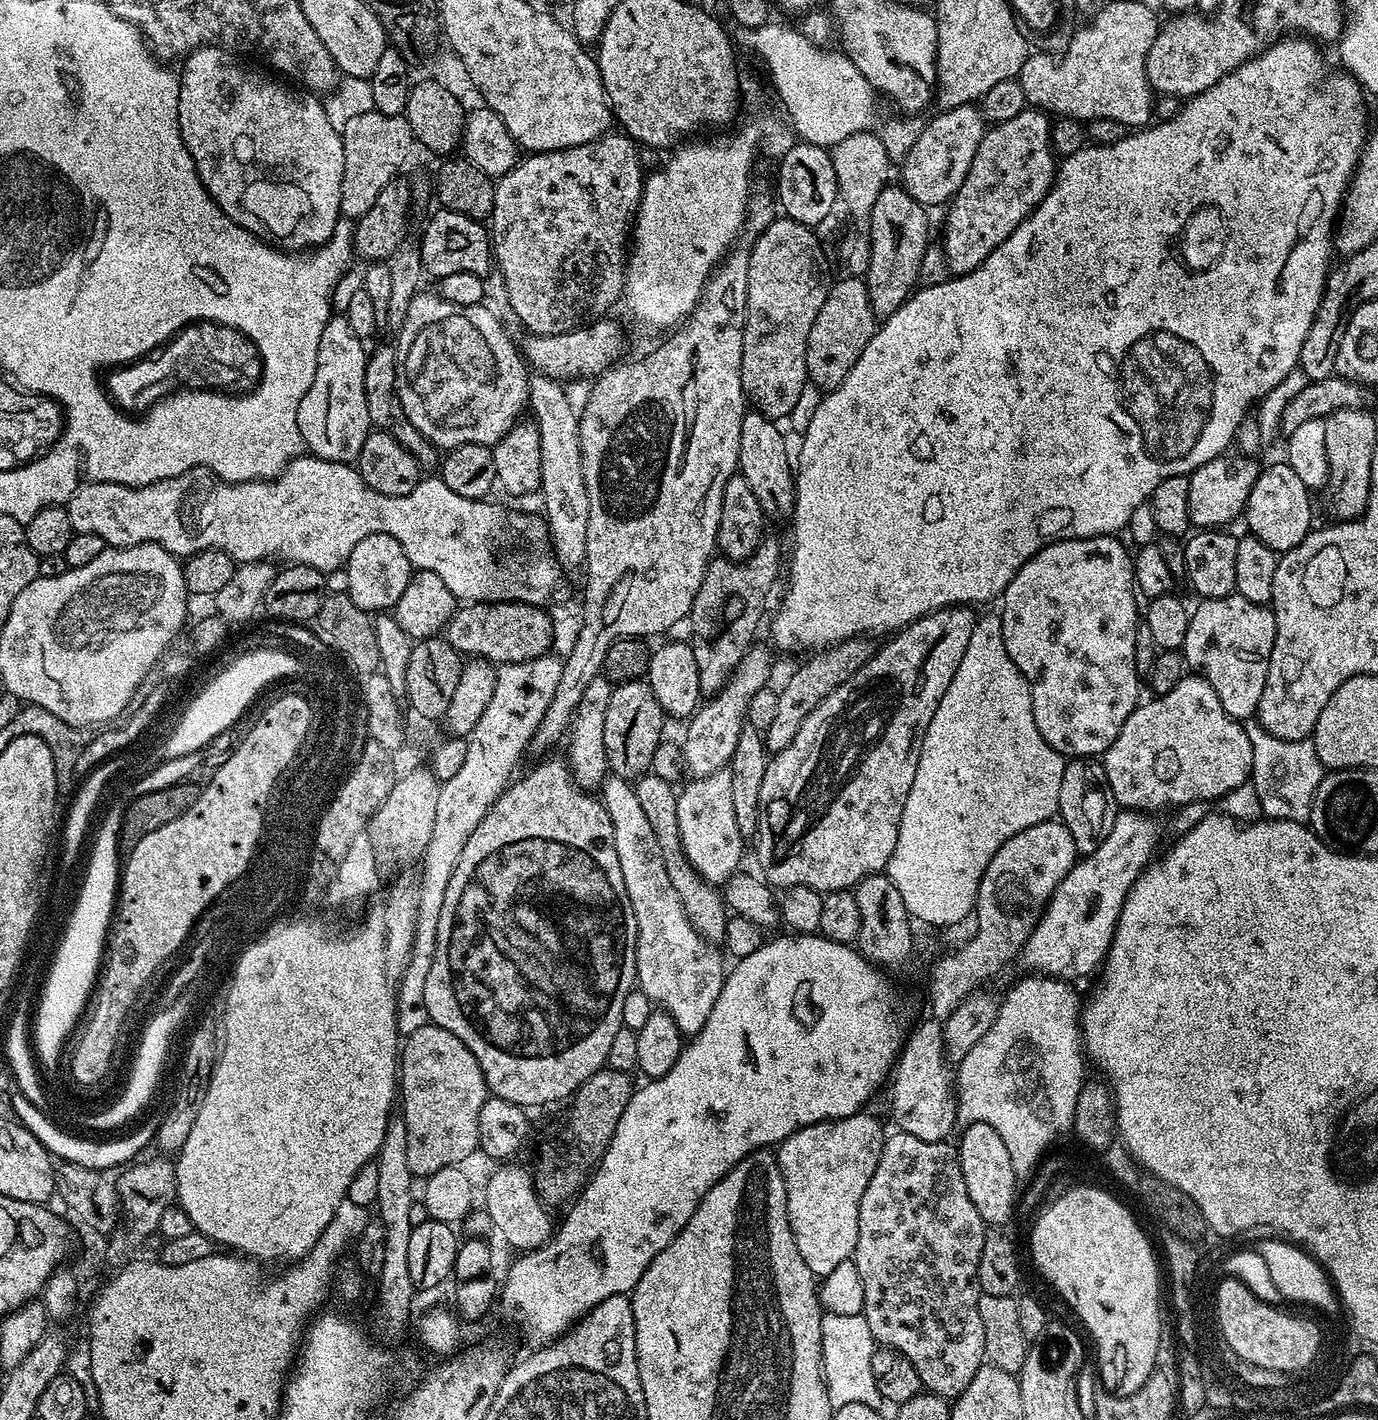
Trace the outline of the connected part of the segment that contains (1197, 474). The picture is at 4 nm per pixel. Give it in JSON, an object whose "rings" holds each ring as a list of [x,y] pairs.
{"rings":[[[1225,454],[1215,456],[1201,468],[1195,468],[1188,476],[1190,482],[1190,518],[1200,530],[1216,530],[1228,526],[1235,516],[1239,517],[1248,507],[1250,490],[1260,476],[1261,465],[1248,456]]]}

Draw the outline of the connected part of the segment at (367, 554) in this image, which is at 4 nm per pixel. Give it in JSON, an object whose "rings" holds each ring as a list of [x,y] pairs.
{"rings":[[[370,534],[370,538],[362,538],[362,542],[354,546],[346,571],[347,596],[363,612],[380,614],[385,610],[395,609],[398,598],[402,598],[402,590],[406,590],[414,569],[406,558],[406,550],[402,550],[398,538],[390,534]]]}

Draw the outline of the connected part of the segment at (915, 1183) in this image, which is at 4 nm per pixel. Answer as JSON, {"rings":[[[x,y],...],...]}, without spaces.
{"rings":[[[899,1130],[893,1131],[892,1136],[889,1135],[885,1139],[882,1146],[882,1158],[878,1158],[878,1170],[874,1170],[874,1178],[870,1178],[870,1186],[866,1186],[866,1194],[862,1194],[862,1202],[858,1206],[858,1242],[856,1243],[856,1250],[854,1259],[858,1266],[858,1275],[862,1277],[862,1294],[864,1295],[864,1311],[862,1313],[864,1321],[870,1326],[870,1334],[875,1338],[877,1345],[893,1348],[902,1354],[906,1354],[906,1358],[910,1358],[910,1362],[914,1362],[914,1370],[918,1370],[918,1378],[921,1385],[927,1391],[932,1392],[935,1396],[942,1396],[945,1398],[955,1398],[962,1394],[962,1390],[966,1390],[966,1386],[970,1386],[970,1378],[974,1378],[974,1374],[980,1365],[985,1363],[984,1358],[984,1339],[982,1338],[982,1318],[978,1318],[978,1298],[982,1295],[980,1291],[980,1283],[978,1282],[978,1262],[982,1254],[982,1246],[984,1245],[984,1238],[986,1235],[986,1225],[984,1220],[978,1214],[978,1210],[974,1206],[974,1202],[970,1202],[970,1194],[966,1190],[966,1178],[962,1178],[962,1166],[960,1165],[960,1153],[955,1147],[951,1148],[951,1143],[939,1140],[938,1142],[926,1142],[922,1138],[918,1138],[909,1132],[901,1132]]]}

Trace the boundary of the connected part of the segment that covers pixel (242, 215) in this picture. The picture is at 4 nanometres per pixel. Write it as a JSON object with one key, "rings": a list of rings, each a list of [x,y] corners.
{"rings":[[[205,46],[195,48],[183,57],[184,69],[179,69],[178,79],[180,82],[180,93],[178,94],[178,122],[180,123],[180,136],[184,139],[184,145],[192,155],[196,164],[196,172],[204,184],[204,189],[212,196],[223,212],[238,226],[242,226],[248,232],[254,232],[264,238],[277,236],[279,247],[292,254],[300,254],[305,250],[315,250],[331,241],[336,232],[336,223],[342,220],[340,211],[340,199],[342,198],[342,170],[344,169],[344,137],[341,129],[335,128],[326,114],[324,105],[319,95],[307,90],[295,92],[276,80],[271,80],[264,72],[235,60],[229,49],[219,46]]]}

